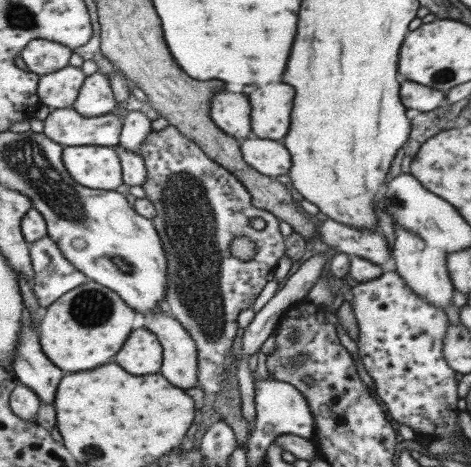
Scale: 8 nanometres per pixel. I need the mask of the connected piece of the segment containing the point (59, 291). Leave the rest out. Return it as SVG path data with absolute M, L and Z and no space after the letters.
M50 236L27 244L35 275L32 290L42 307L52 305L59 297L69 293L70 289L90 281L64 257Z

